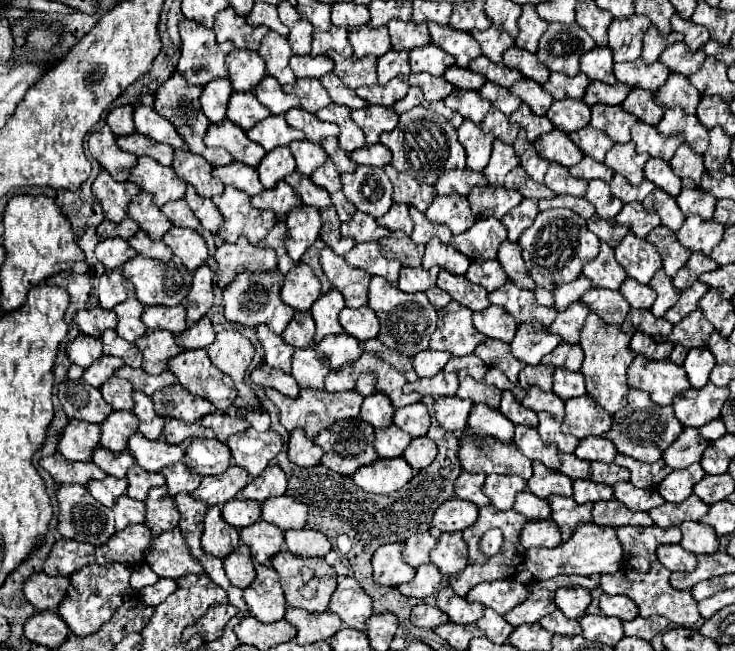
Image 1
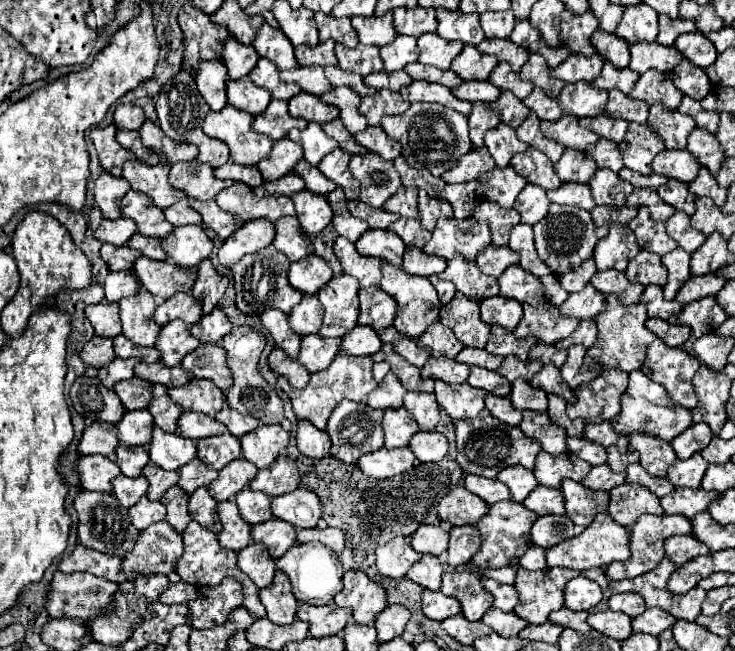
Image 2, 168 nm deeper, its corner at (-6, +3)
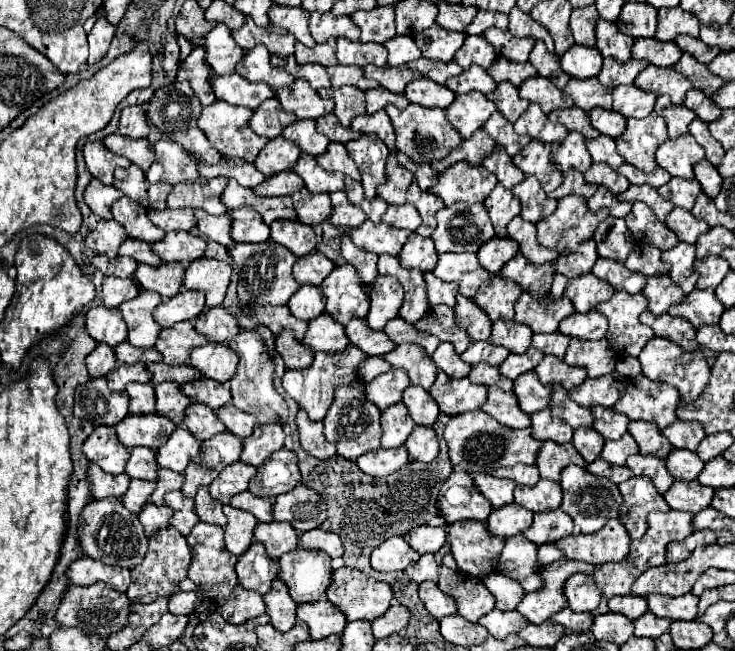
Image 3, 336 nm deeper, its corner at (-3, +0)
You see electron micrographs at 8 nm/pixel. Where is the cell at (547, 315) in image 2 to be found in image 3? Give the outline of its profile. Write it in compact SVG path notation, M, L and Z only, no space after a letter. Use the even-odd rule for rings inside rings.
M526 293L516 301L516 323L528 325L534 333L554 333L558 323L574 313L574 305L570 299L556 299L546 295L542 299L534 299Z

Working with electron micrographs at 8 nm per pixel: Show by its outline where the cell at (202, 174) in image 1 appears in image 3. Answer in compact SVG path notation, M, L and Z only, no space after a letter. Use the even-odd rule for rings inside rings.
M200 177L196 183L178 183L172 187L168 195L168 209L204 209L212 215L220 215L226 211L226 207L220 203L220 193L224 191L228 179L226 177L214 177L204 179Z

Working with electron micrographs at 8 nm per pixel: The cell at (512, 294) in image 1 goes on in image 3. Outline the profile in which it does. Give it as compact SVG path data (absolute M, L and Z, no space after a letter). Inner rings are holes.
M518 255L502 267L500 275L504 279L512 279L514 283L518 283L524 293L530 293L530 295L534 295L534 299L540 299L550 291L554 267L548 263L546 263L546 267L530 267L530 263L526 263L526 259L522 259L522 255Z

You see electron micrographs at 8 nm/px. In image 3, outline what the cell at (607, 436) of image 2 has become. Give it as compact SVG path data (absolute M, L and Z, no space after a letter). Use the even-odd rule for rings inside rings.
M594 407L592 417L594 417L594 429L604 439L620 439L628 431L630 419L626 419L626 415L622 413L614 413L612 409Z

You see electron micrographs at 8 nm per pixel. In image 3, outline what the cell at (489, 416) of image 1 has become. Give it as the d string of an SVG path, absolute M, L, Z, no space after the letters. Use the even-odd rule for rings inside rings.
M488 387L488 399L482 405L482 411L506 427L524 429L530 425L530 417L520 411L516 397L512 393L504 393L498 387Z

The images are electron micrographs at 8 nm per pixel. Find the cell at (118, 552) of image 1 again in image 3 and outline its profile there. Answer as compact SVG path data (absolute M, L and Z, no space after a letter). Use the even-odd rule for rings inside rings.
M164 527L162 531L150 537L148 553L144 561L132 569L132 583L128 587L128 597L138 603L150 603L156 601L158 597L170 597L172 593L178 591L178 581L186 577L190 559L192 559L192 551L186 539L178 535L178 531L174 531L172 527Z

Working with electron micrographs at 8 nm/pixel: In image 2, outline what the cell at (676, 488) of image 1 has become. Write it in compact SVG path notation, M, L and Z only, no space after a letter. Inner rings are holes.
M701 454L691 456L689 460L677 458L675 464L671 464L671 468L667 472L667 480L675 488L699 488L707 466L709 464L707 464L707 460Z

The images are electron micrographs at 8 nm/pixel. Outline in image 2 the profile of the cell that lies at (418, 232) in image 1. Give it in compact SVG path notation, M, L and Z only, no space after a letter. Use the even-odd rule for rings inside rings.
M419 192L417 208L419 208L419 216L421 216L423 226L427 230L431 230L431 232L435 228L435 222L441 216L449 216L449 218L453 216L453 210L447 204L447 200L443 200L443 198L431 198L431 196L427 196L427 192Z

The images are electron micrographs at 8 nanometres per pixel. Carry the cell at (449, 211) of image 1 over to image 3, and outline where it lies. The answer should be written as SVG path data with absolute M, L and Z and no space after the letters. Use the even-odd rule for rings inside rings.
M456 163L456 167L446 169L438 175L438 181L432 189L446 207L458 201L482 203L490 191L496 187L498 179L490 175L484 167L470 167L468 163Z

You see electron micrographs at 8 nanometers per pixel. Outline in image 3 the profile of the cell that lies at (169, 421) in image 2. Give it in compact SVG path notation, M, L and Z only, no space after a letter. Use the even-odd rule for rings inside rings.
M166 381L156 385L156 413L168 417L174 423L184 419L184 409L190 405L190 399L180 393L180 387Z

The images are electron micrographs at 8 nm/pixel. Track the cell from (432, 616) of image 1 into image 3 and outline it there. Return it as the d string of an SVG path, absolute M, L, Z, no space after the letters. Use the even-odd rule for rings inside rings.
M420 583L418 591L420 591L422 603L426 605L428 613L430 613L434 619L440 621L440 619L446 617L446 615L456 615L456 613L458 613L458 611L456 611L456 601L454 601L450 595L442 593L434 583Z

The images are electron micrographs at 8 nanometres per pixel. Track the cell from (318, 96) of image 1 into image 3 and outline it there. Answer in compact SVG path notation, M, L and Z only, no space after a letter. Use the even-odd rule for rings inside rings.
M270 57L270 63L274 67L280 67L284 71L288 71L294 79L304 79L310 83L312 89L328 89L330 87L330 79L326 73L326 67L322 65L298 65L294 57L290 59L278 59L278 57Z

